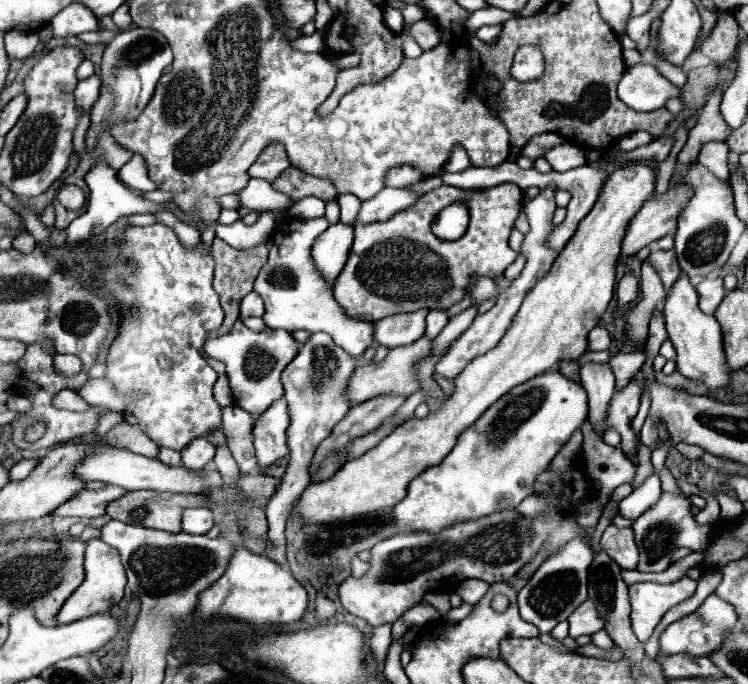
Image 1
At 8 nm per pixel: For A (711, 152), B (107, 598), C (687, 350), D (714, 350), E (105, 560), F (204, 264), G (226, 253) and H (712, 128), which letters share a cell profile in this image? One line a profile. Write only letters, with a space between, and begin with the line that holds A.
A
B E
C D
F
G
H

